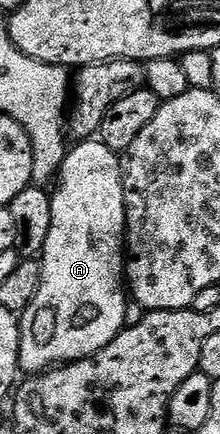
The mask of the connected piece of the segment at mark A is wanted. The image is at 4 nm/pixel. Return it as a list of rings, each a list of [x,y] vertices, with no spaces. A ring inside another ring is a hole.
[[[93,138],[75,145],[76,149],[69,151],[64,157],[64,165],[60,167],[58,179],[54,184],[52,198],[52,217],[50,218],[50,238],[46,238],[46,246],[42,253],[42,282],[38,286],[38,294],[34,294],[34,302],[24,312],[19,313],[20,321],[20,368],[28,374],[39,374],[48,371],[62,364],[70,364],[74,360],[81,360],[87,356],[93,356],[98,350],[102,350],[106,345],[123,332],[125,326],[126,306],[129,304],[129,297],[126,295],[126,233],[124,223],[126,222],[126,210],[124,209],[124,187],[120,177],[121,157],[117,153],[111,152],[99,139]]]

